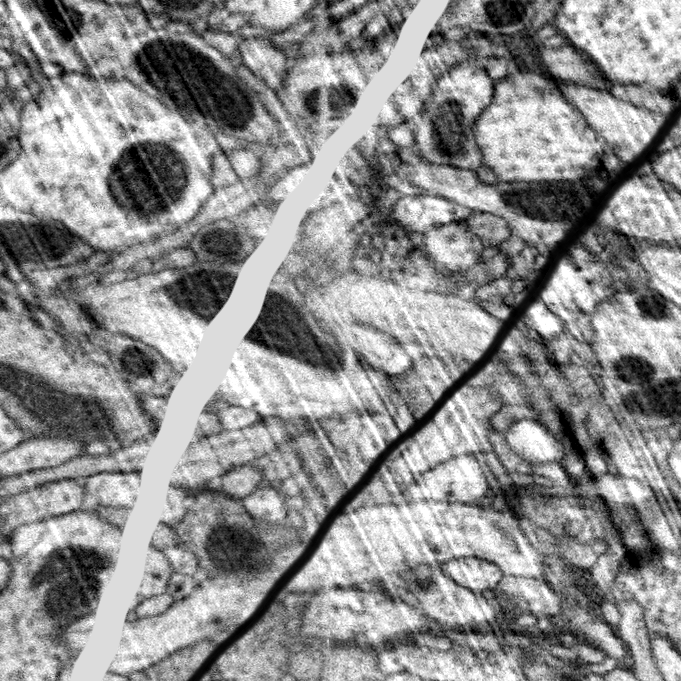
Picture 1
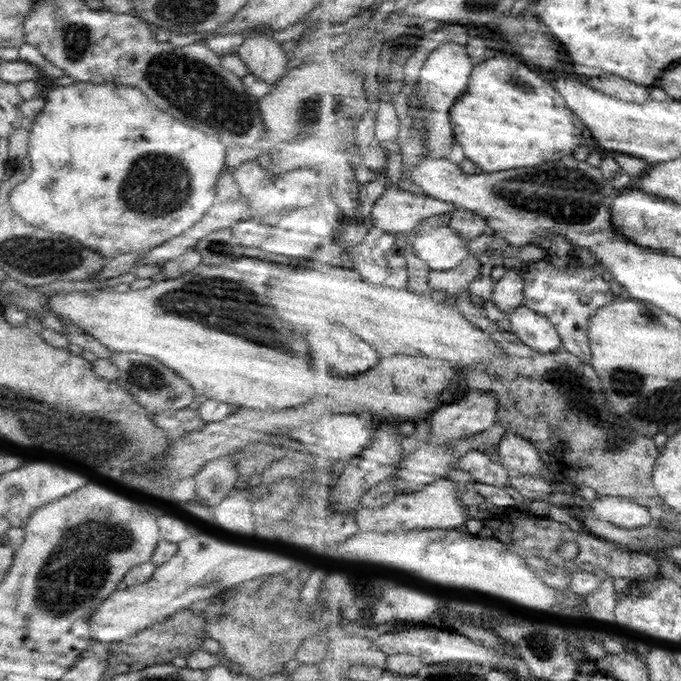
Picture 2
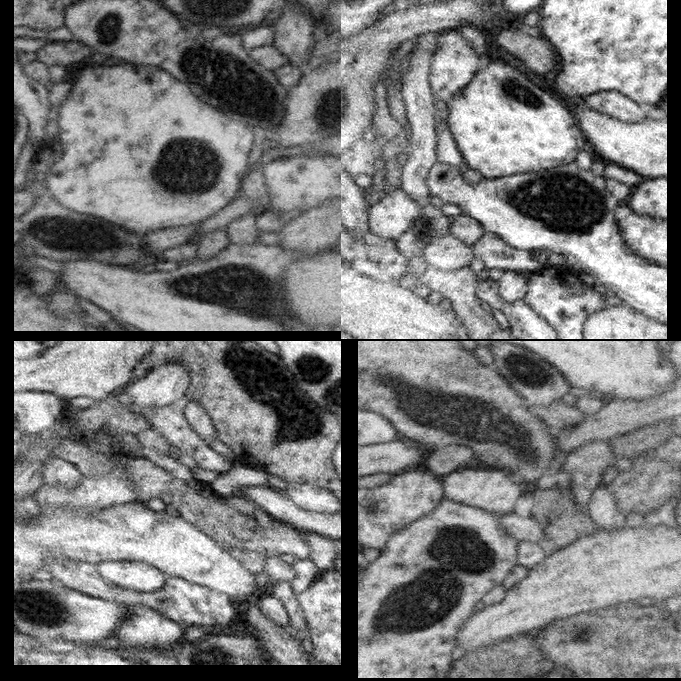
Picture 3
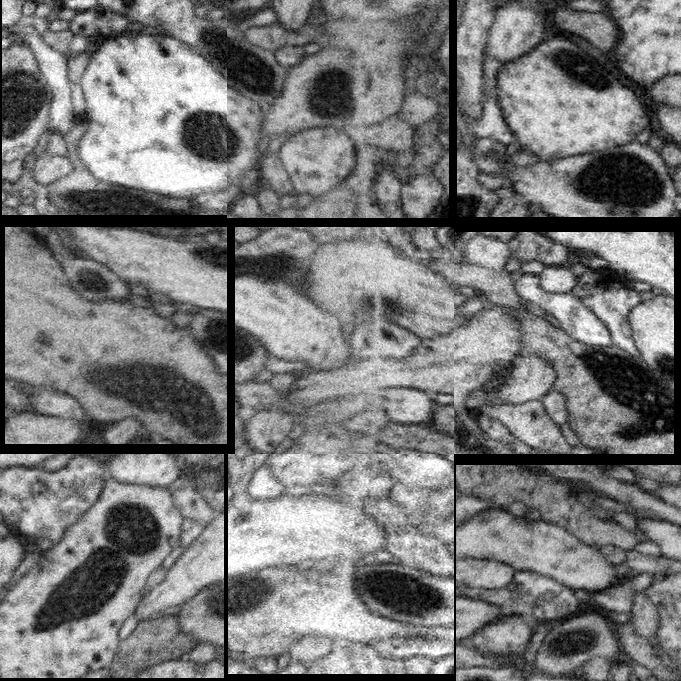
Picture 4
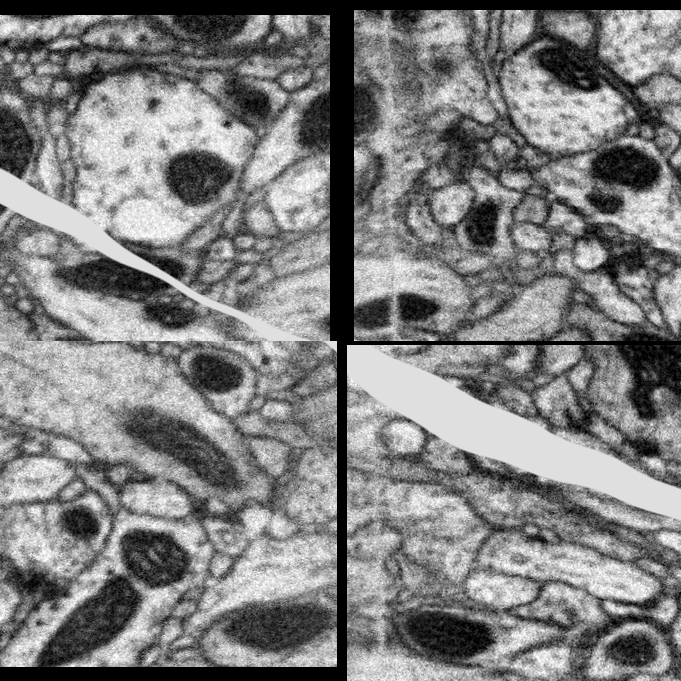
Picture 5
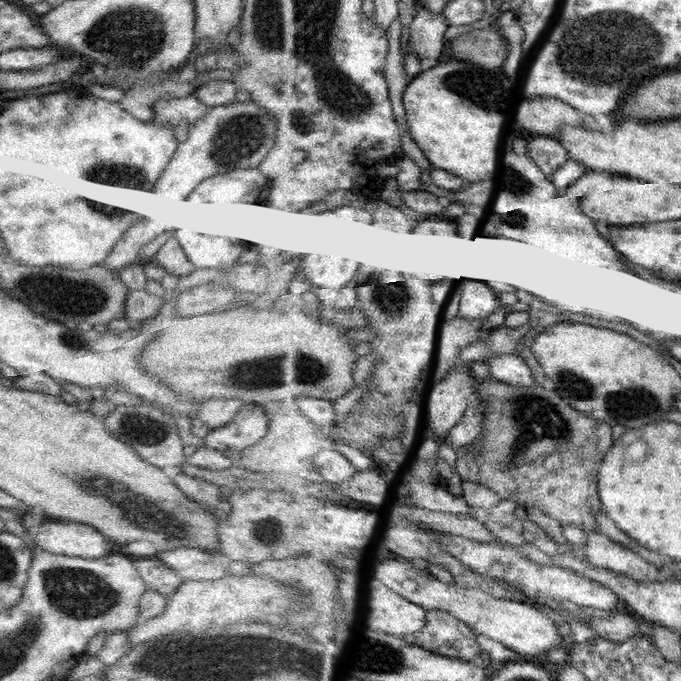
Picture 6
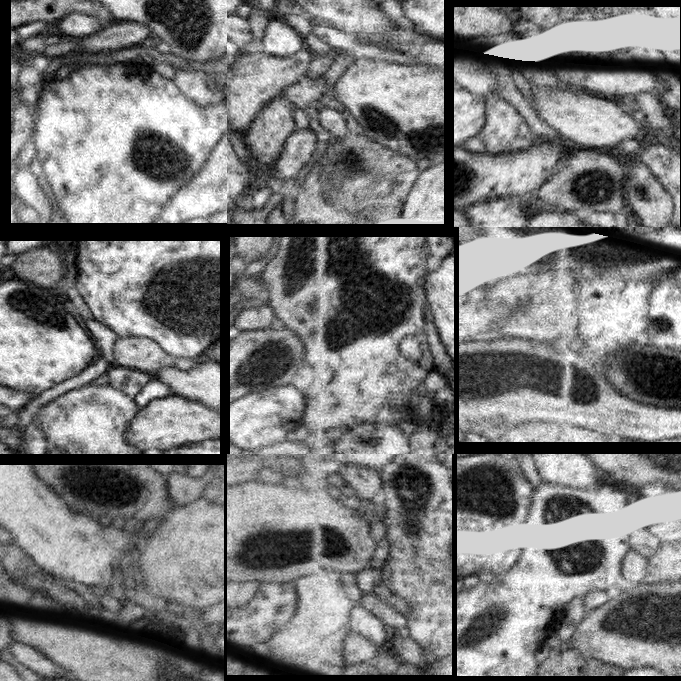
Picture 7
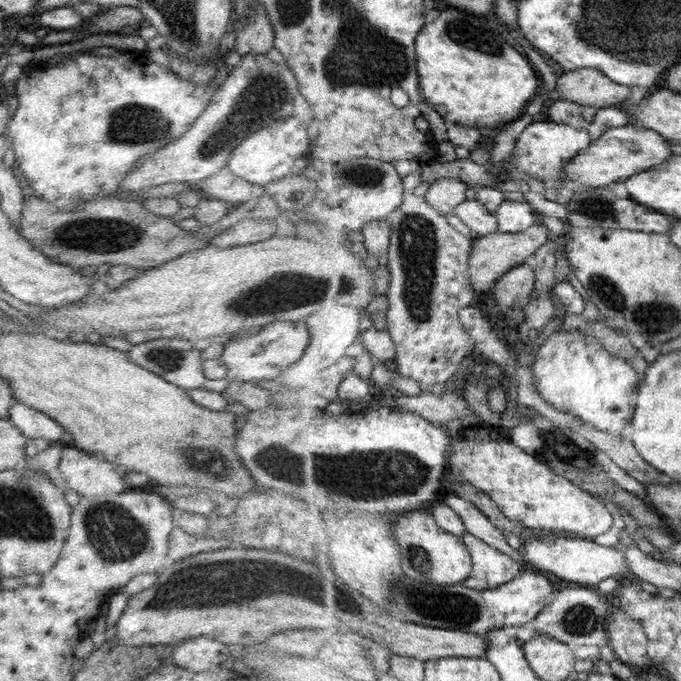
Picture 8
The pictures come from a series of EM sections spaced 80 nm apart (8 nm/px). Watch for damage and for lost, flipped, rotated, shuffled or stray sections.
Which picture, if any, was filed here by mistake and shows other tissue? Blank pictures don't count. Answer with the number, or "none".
none

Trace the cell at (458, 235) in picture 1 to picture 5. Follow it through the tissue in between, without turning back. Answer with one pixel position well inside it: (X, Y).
(530, 237)

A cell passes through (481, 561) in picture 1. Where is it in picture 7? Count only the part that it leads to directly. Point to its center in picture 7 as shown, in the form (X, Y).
(674, 320)

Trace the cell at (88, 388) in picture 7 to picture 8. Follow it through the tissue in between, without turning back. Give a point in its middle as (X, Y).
(543, 149)

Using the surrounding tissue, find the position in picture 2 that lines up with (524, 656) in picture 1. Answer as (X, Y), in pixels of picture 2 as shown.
(532, 639)

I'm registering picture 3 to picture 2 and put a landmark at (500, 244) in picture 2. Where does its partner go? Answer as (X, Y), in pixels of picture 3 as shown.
(499, 249)

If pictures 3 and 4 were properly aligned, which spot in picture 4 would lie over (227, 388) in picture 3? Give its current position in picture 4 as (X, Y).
(588, 389)

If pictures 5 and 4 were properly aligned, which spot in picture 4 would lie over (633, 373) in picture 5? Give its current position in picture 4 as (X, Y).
(610, 397)

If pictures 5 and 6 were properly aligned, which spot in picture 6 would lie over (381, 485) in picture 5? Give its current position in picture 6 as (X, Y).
(312, 509)

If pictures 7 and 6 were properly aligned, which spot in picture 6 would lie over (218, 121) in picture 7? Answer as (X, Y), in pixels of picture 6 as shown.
(167, 138)

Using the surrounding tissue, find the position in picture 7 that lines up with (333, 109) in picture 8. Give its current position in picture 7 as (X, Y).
(334, 370)

